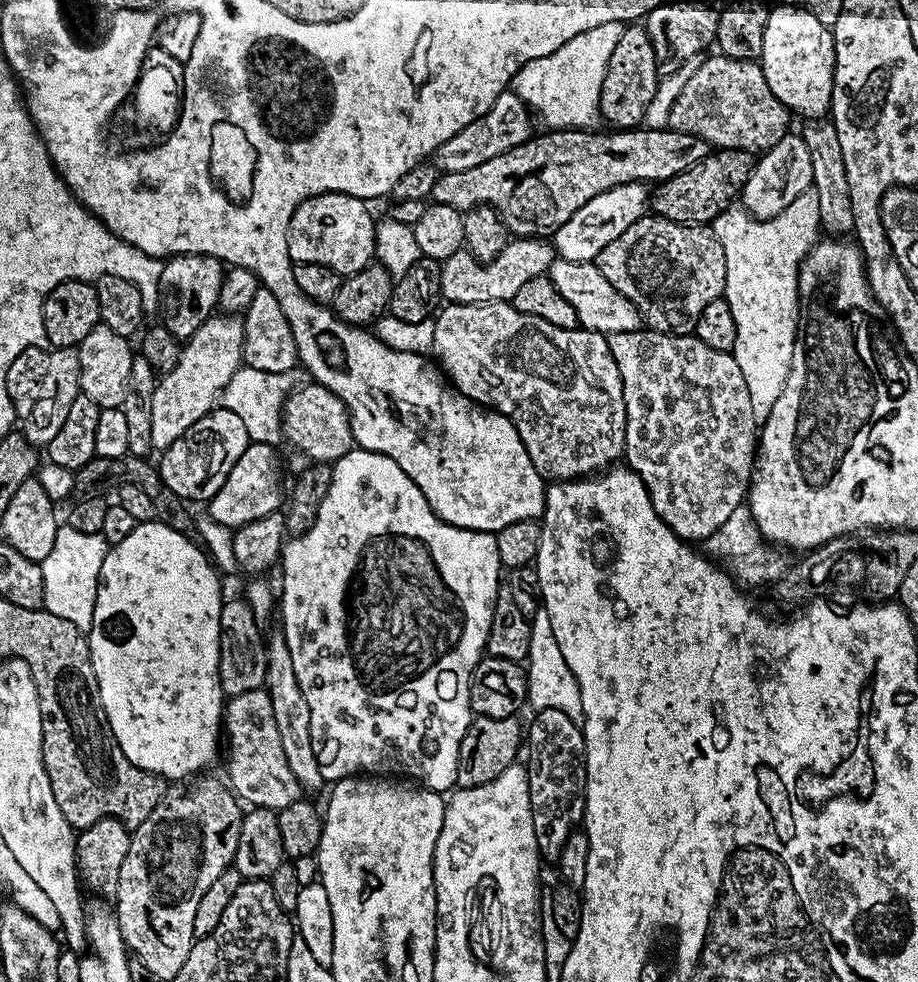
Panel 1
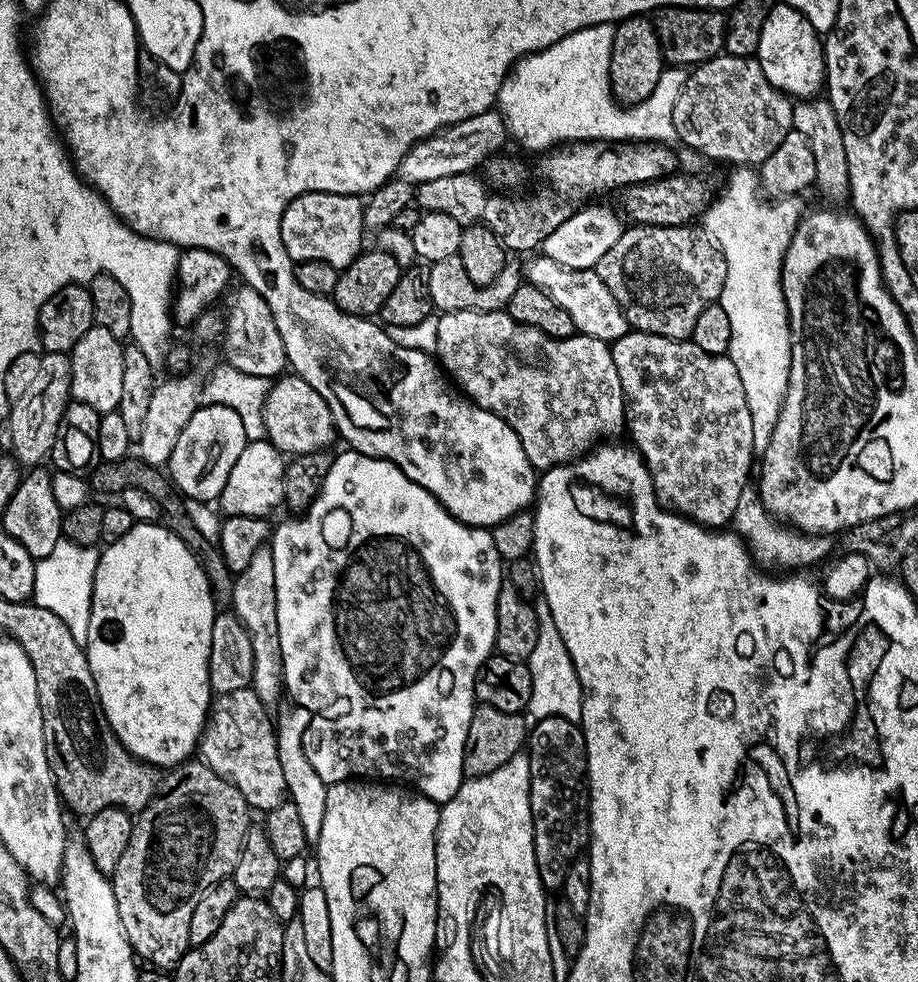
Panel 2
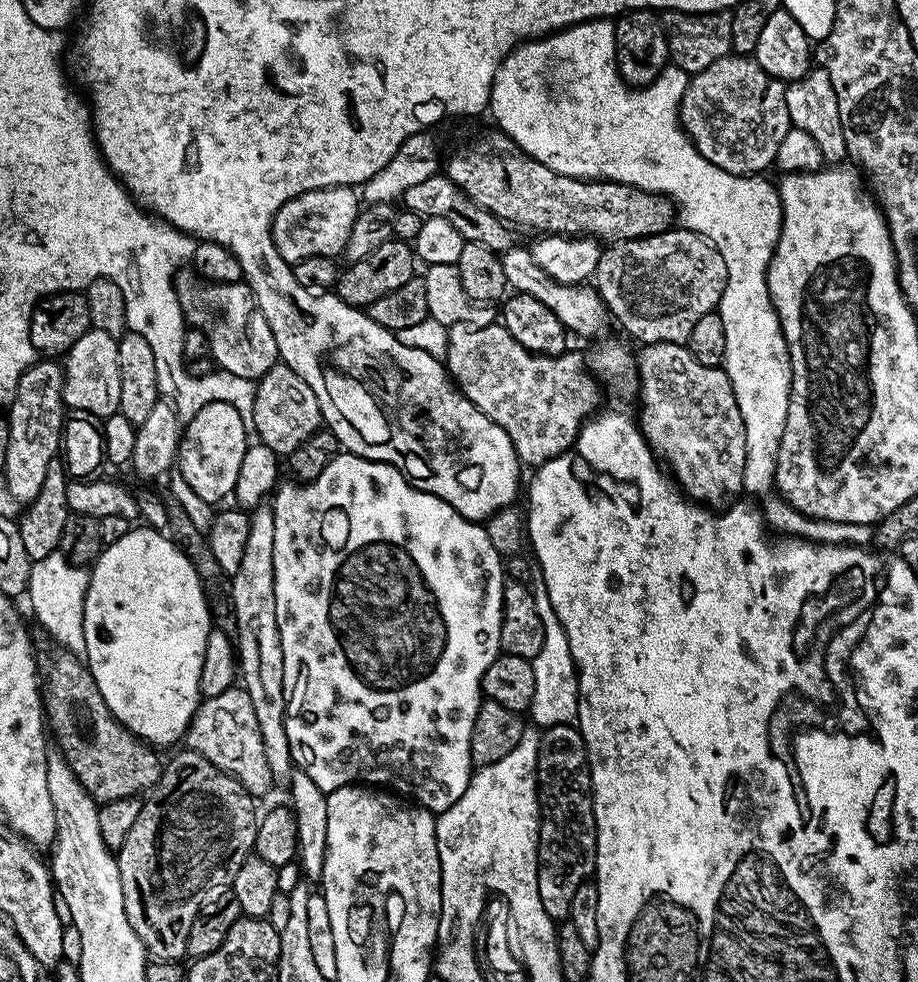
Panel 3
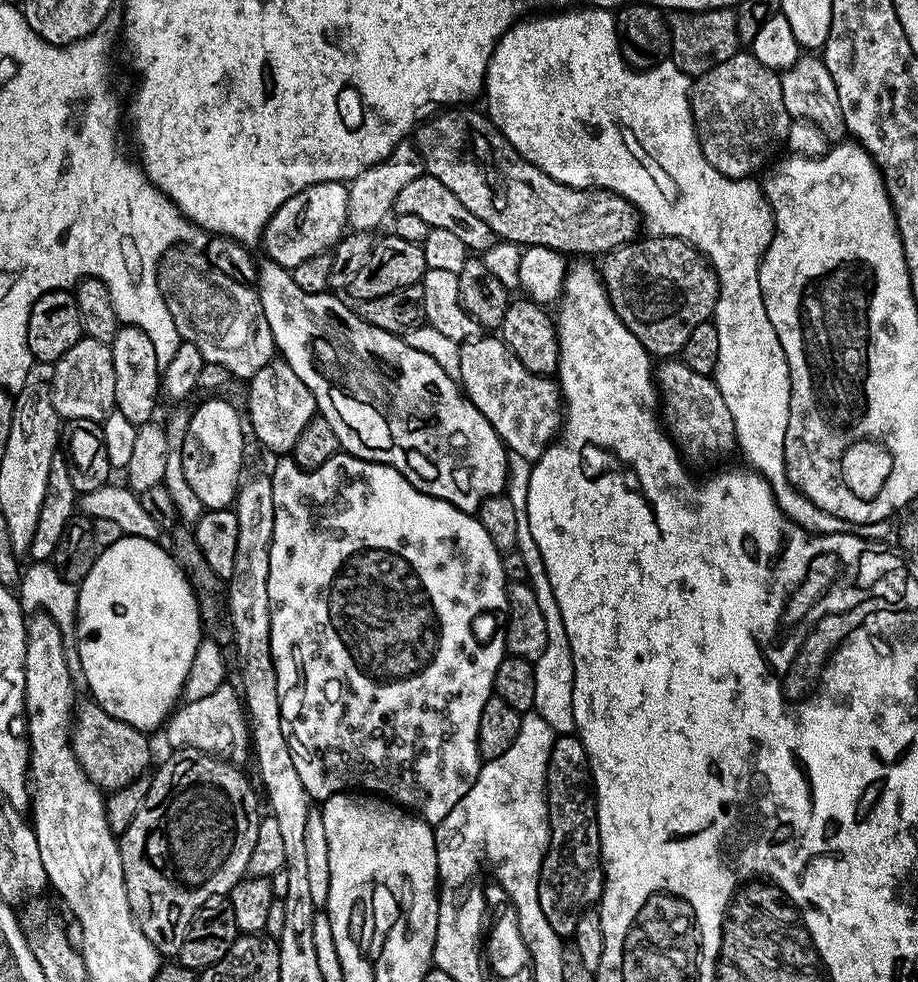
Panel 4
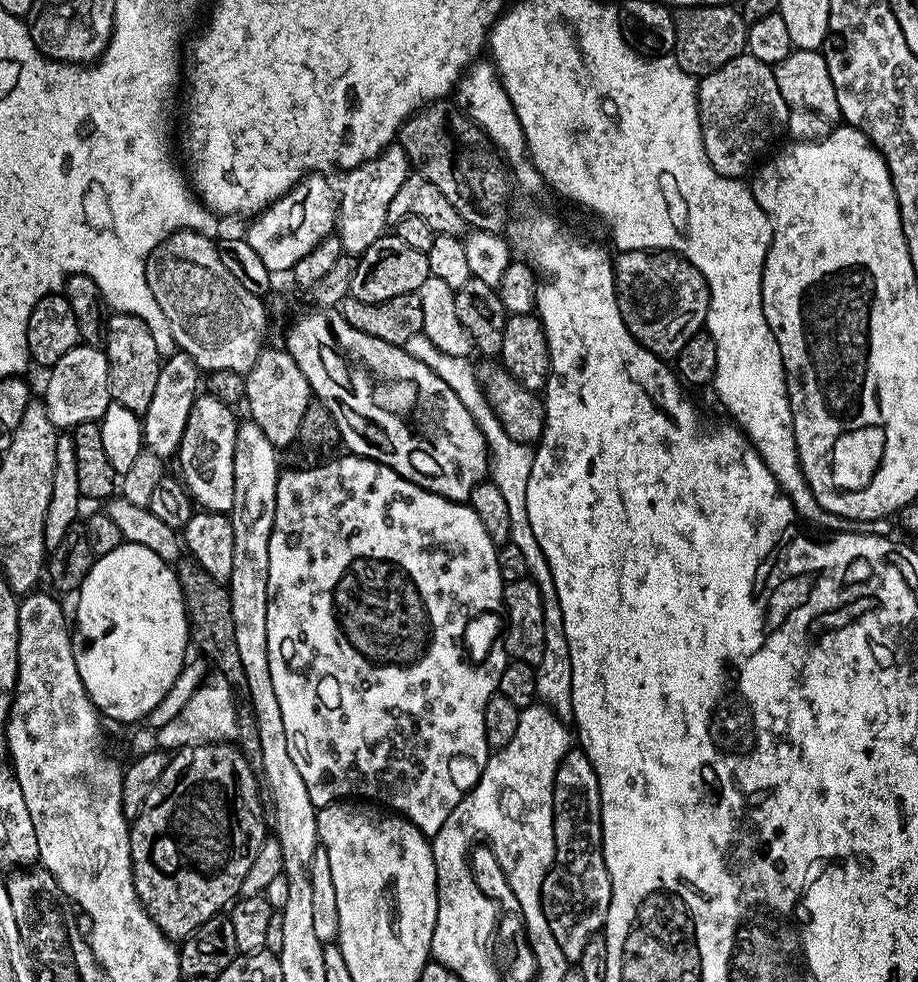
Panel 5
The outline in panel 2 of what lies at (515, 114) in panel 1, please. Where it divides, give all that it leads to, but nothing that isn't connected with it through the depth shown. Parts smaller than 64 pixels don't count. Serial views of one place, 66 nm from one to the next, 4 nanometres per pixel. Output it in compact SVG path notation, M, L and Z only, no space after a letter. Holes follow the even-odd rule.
M489 110L474 118L466 118L448 128L441 128L433 136L420 140L405 154L400 163L399 179L413 186L430 182L430 178L446 178L450 174L475 173L476 167L487 165L497 155L504 143L509 143L510 133L499 111Z

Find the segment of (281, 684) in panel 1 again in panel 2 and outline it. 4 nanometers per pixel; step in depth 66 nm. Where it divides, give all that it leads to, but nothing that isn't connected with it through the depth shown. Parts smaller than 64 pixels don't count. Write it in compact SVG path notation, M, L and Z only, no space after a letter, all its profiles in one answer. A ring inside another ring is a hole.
M285 703L279 716L276 716L276 745L278 746L278 762L282 762L282 778L286 778L288 787L287 799L298 806L298 815L302 821L302 831L310 842L315 842L322 834L322 818L326 818L326 794L328 785L318 778L314 766L310 766L310 758L306 758L304 735L310 726L312 714L301 708L299 704Z

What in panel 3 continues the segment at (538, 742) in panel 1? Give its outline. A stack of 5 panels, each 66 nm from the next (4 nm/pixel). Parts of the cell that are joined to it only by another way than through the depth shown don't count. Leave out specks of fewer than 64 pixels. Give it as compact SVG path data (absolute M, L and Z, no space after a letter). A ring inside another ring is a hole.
M559 724L550 726L540 732L540 745L538 746L538 762L536 763L536 793L540 799L540 837L538 838L538 898L542 898L542 910L554 922L564 922L569 919L571 899L577 893L578 888L589 883L590 877L596 870L596 819L594 818L594 806L592 805L592 771L588 769L588 748L584 745L584 739L579 727L571 724Z

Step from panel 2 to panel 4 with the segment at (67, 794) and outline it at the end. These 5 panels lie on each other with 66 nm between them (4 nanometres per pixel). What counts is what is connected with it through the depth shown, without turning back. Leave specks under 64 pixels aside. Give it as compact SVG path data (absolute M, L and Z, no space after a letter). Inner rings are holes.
M91 698L81 699L75 705L72 717L72 749L82 770L101 790L116 792L130 782L141 779L148 767L151 769L152 748L141 729L116 720Z

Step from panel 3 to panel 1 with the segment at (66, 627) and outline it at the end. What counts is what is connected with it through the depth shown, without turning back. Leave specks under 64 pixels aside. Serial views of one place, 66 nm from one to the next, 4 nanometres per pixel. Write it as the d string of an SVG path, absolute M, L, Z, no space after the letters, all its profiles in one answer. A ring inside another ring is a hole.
M60 526L56 530L54 550L50 550L40 564L44 579L43 607L58 618L66 618L66 622L74 622L74 626L85 634L92 629L96 588L100 585L102 562L109 547L99 532L86 534L82 530Z

